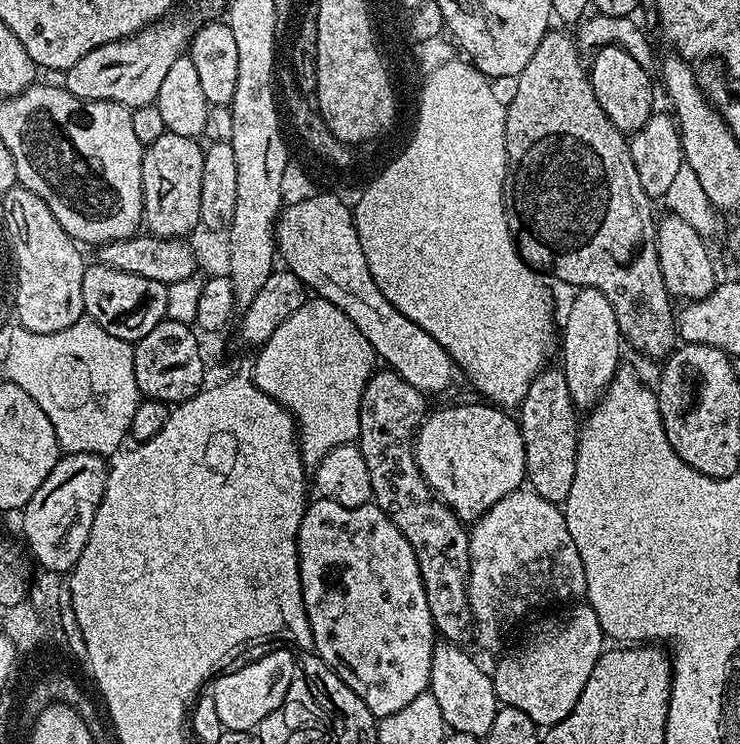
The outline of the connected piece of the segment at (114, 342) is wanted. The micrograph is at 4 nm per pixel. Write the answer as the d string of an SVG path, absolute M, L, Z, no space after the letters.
M87 318L54 334L34 334L19 326L13 328L8 336L8 353L4 356L7 379L22 386L22 390L42 406L42 414L50 418L50 426L54 426L61 449L65 453L85 452L105 458L119 453L120 443L129 439L131 419L142 401L134 378L133 345L122 338L114 338L114 334L102 330L102 326Z

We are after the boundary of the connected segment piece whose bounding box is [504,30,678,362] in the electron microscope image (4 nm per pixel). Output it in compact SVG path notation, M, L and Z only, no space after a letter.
M549 30L542 42L538 46L538 50L534 50L534 58L530 58L530 62L526 62L526 66L520 71L519 76L515 77L514 84L516 89L512 92L512 101L509 99L506 104L506 130L504 137L506 138L506 154L508 155L509 179L512 180L512 200L514 208L522 220L514 226L514 243L516 251L520 253L520 257L525 264L533 270L541 270L548 264L548 256L552 259L552 272L564 284L573 284L573 289L597 288L602 290L602 294L606 294L606 298L610 298L610 302L614 306L614 318L618 318L618 326L620 327L620 335L636 352L641 352L644 356L649 356L657 362L663 361L672 355L678 347L678 333L676 330L676 312L673 297L668 295L666 290L666 282L662 278L662 266L658 262L658 246L656 245L656 226L657 217L652 217L653 197L646 194L646 190L642 190L642 182L638 179L638 170L634 170L634 158L628 149L628 140L625 133L619 132L614 126L614 122L610 122L610 118L606 118L606 110L602 110L602 106L598 106L598 98L594 98L594 90L592 89L592 81L589 73L586 71L586 64L580 61L582 55L581 49L578 47L577 41L572 40L564 32L556 32Z

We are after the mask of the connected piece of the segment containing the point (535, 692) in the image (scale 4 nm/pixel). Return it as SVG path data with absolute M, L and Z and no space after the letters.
M576 602L571 606L565 607L561 616L548 616L528 637L524 640L524 645L521 648L516 648L513 652L508 652L496 664L496 669L491 669L490 675L492 678L492 685L494 686L494 694L497 701L506 707L517 707L522 710L527 717L532 718L533 722L538 726L551 726L562 722L569 714L570 710L574 710L574 706L578 702L578 698L582 694L582 690L586 690L586 682L590 682L590 673L593 672L594 666L598 662L598 658L606 651L606 637L602 626L598 622L598 614L594 614L594 610L586 602Z

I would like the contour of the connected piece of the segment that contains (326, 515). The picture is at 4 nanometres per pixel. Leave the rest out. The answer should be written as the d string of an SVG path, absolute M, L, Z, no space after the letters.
M316 498L304 509L296 545L302 602L310 622L315 655L333 668L377 718L398 714L418 694L429 691L430 658L438 633L430 618L414 550L388 515L372 502L351 508Z

